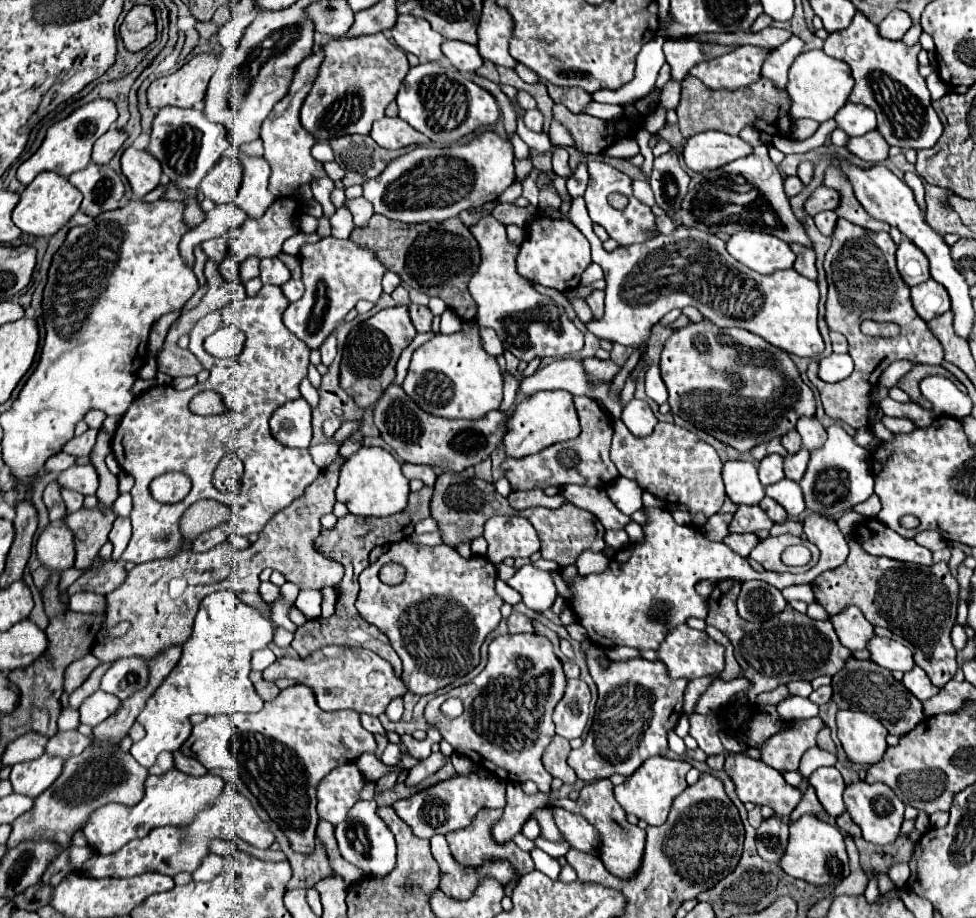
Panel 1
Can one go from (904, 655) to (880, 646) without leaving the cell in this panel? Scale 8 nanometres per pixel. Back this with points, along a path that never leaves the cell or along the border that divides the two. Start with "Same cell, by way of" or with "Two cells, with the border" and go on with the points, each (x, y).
Same cell, by way of (892, 652)

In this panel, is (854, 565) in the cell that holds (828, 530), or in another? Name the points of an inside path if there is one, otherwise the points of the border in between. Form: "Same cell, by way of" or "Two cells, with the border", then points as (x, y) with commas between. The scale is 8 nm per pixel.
Two cells, with the border (810, 584), (818, 575), (830, 569), (840, 567), (848, 558), (849, 545), (844, 532), (838, 527), (837, 520)

